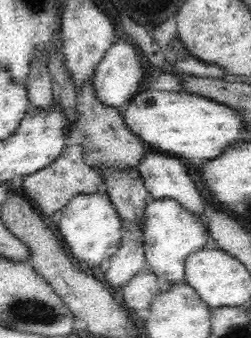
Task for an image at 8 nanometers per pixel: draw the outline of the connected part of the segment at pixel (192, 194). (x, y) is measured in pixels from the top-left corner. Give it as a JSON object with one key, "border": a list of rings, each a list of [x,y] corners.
{"border":[[[147,148],[137,169],[151,199],[172,197],[206,223],[205,204],[193,182],[191,164],[183,158]]]}

